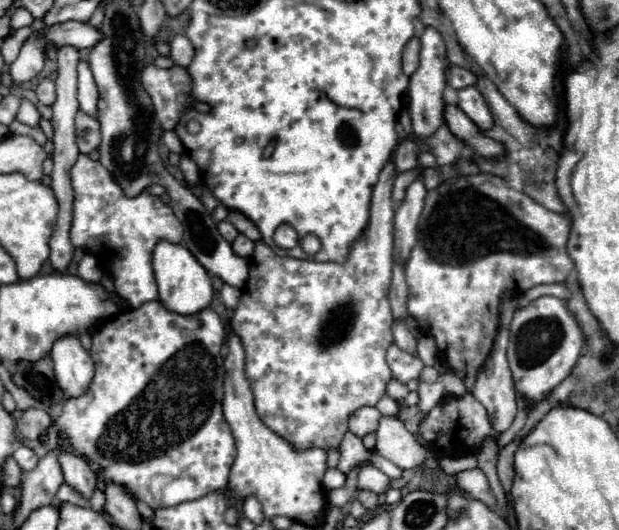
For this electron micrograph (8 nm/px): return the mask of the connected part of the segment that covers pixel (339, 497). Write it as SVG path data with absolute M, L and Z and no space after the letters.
M364 460L362 464L356 464L356 466L352 468L352 472L348 474L348 482L346 482L346 486L336 488L336 490L328 492L328 502L330 502L330 504L334 504L334 506L338 506L338 508L348 506L348 504L350 504L350 500L354 500L354 494L356 494L356 480L358 480L358 472L360 472L364 466L368 466L368 464L370 464L368 460Z

